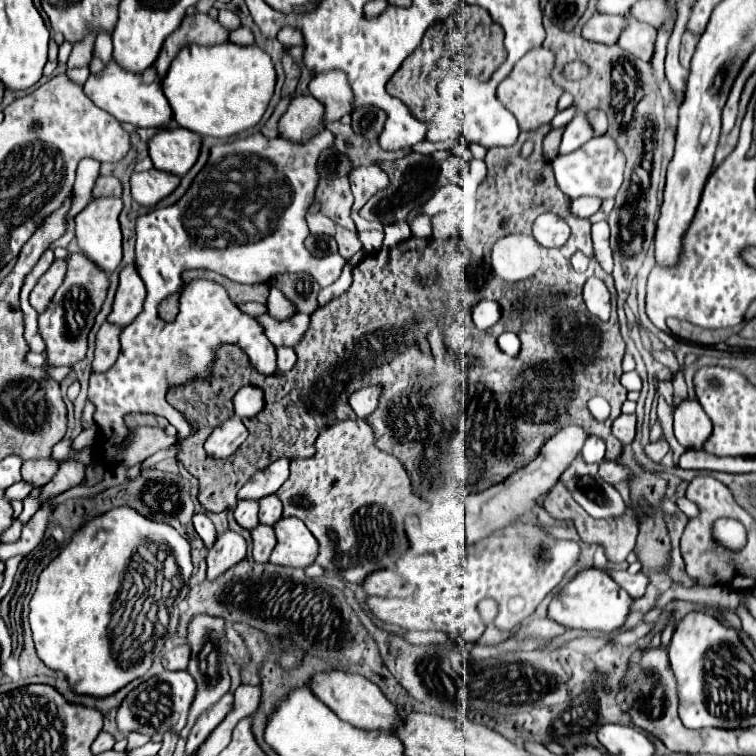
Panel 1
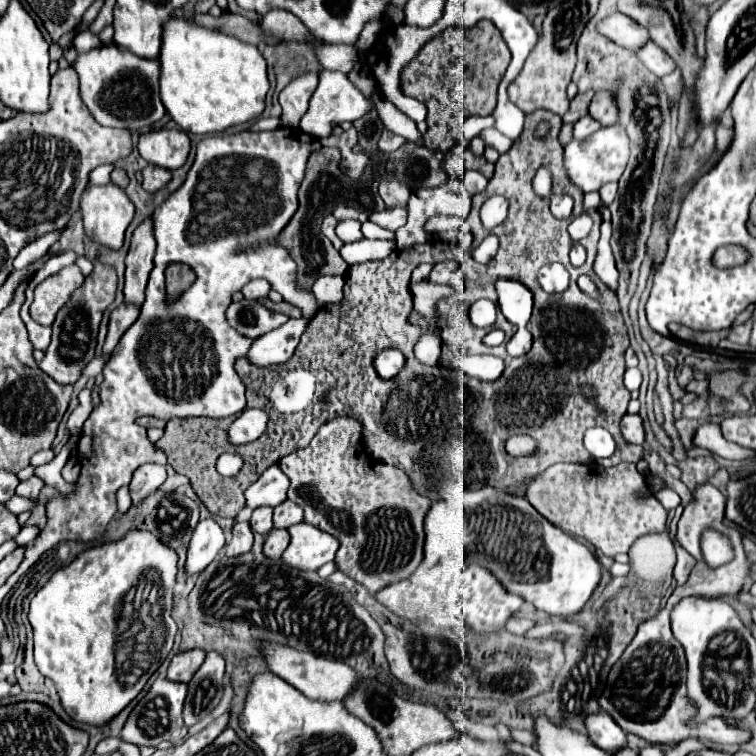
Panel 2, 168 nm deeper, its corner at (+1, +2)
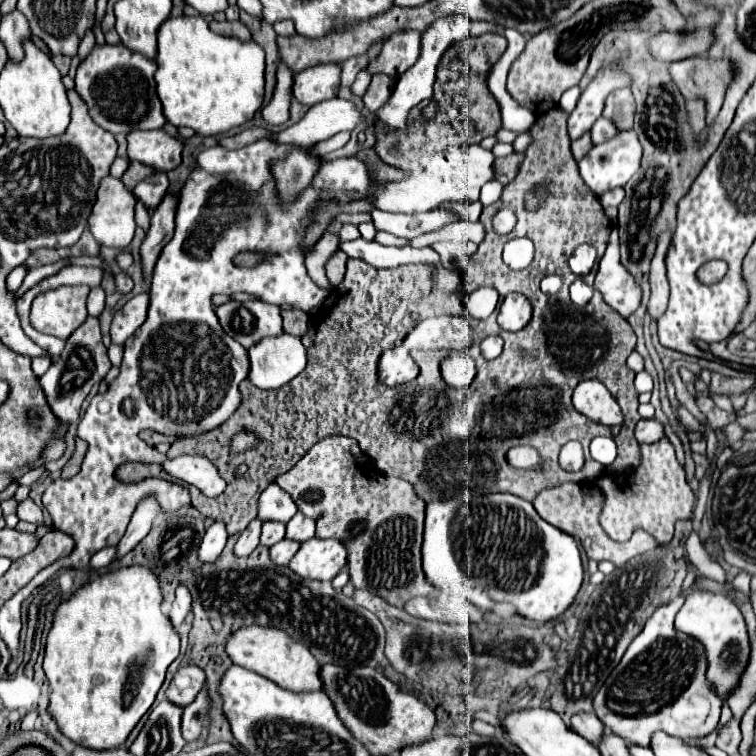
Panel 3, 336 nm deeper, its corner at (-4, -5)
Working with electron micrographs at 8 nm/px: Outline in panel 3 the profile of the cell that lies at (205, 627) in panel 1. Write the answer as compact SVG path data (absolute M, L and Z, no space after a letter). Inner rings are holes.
M203 687L195 697L195 701L187 705L183 711L181 731L185 741L195 741L201 735L203 725L209 721L209 711L211 711L211 699L207 695L207 687Z

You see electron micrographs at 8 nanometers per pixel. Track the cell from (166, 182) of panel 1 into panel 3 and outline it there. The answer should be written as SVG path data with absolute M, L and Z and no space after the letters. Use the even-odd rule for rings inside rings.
M155 171L153 175L149 175L141 183L137 183L137 187L133 189L133 193L147 205L147 209L153 209L165 197L167 187L169 187L167 175L161 173L161 171Z

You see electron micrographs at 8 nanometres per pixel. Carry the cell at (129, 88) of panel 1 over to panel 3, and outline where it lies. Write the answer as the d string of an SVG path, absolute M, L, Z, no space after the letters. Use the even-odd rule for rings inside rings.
M121 43L119 45L103 45L103 47L95 45L93 51L77 67L75 89L83 97L83 101L87 103L91 119L99 127L103 127L105 131L109 131L113 135L117 135L117 133L127 135L127 133L131 133L135 129L163 129L167 119L163 117L161 101L159 101L159 95L155 93L155 69L157 69L155 61L151 61L151 59L147 61L147 57L127 49Z

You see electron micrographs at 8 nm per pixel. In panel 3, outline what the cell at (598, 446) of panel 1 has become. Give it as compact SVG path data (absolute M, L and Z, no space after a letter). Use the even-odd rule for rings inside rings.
M595 437L591 441L591 457L595 461L599 461L601 465L609 465L615 461L617 457L617 447L615 447L615 441L611 437Z

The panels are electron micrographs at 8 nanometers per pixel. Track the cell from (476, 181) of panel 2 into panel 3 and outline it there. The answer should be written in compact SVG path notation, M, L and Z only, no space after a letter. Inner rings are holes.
M489 181L487 185L483 185L479 201L481 201L483 205L491 205L491 203L495 203L495 201L501 197L501 189L503 189L503 185L501 185L499 181Z

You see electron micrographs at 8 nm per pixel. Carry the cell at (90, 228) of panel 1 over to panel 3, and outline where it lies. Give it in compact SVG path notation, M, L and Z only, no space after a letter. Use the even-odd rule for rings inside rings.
M111 175L105 177L101 181L101 187L97 191L97 201L95 201L93 211L91 211L91 217L89 217L89 229L91 229L93 237L101 245L125 249L131 243L133 235L135 235L133 209L135 209L135 195L125 189L125 185L121 183L121 179L115 179Z

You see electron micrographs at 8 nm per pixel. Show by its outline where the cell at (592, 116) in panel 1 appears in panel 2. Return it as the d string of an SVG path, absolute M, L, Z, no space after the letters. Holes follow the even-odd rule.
M598 90L590 104L590 116L598 120L602 126L610 126L618 122L618 104L616 96L608 90Z

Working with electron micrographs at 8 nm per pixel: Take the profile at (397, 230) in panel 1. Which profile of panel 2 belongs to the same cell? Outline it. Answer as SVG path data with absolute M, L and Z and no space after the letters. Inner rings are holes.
M394 206L394 208L384 208L380 212L372 212L370 220L386 230L398 230L400 226L406 224L406 216L408 216L406 206Z

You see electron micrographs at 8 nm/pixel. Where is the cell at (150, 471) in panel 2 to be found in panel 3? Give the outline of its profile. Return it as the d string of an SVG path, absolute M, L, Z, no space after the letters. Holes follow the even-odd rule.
M145 497L141 499L139 507L135 509L133 517L131 517L131 523L123 535L123 539L119 541L119 551L117 551L117 557L125 555L127 551L131 551L151 529L151 523L153 519L159 515L159 503L155 501L155 497Z

